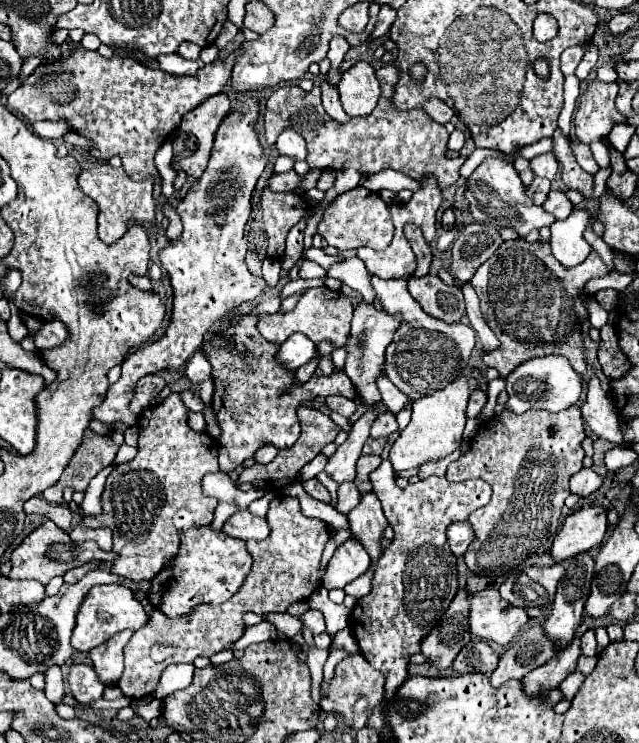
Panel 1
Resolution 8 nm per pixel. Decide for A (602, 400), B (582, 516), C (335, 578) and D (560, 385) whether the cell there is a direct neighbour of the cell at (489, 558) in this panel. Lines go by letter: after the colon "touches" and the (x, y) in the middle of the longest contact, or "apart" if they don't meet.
A: touches (582, 418)
B: touches (558, 529)
C: apart
D: touches (535, 409)

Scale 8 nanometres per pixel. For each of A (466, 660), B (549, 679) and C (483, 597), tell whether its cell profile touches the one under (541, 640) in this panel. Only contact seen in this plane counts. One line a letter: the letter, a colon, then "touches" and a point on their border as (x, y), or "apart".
A: touches (495, 667)
B: touches (540, 664)
C: touches (514, 639)

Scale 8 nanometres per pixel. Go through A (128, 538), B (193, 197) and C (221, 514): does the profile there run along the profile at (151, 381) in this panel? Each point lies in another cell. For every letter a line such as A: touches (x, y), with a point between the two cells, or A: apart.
A: touches (143, 410)
B: touches (134, 392)
C: apart

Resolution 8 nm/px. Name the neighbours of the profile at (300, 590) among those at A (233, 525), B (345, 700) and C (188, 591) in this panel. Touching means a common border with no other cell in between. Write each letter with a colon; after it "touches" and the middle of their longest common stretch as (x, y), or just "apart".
A: touches (266, 536)
B: apart
C: touches (213, 603)

